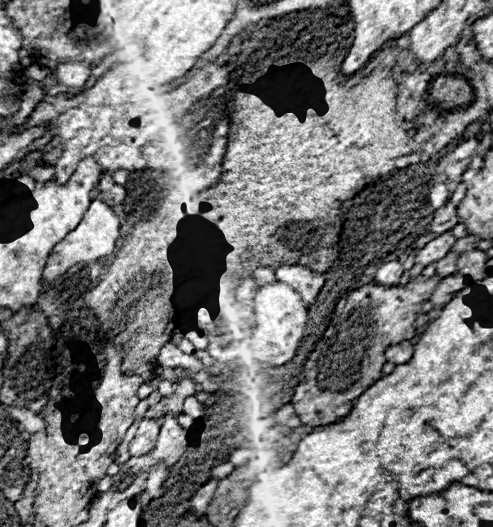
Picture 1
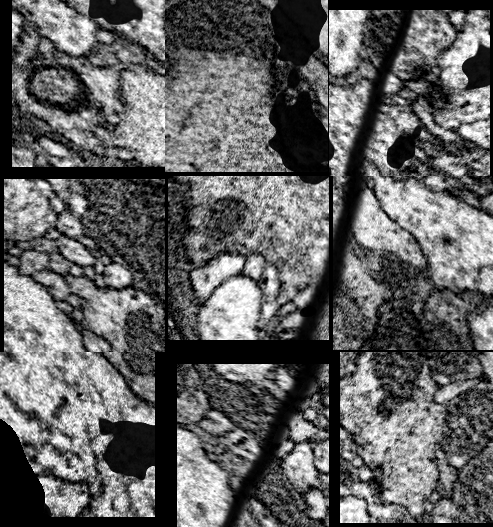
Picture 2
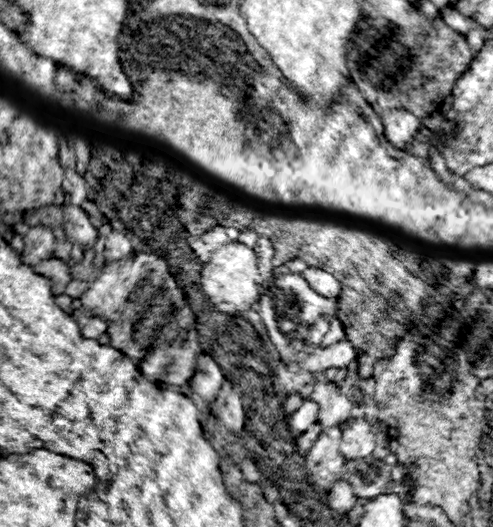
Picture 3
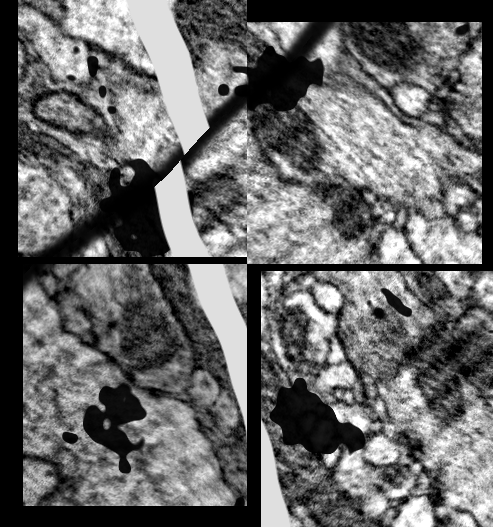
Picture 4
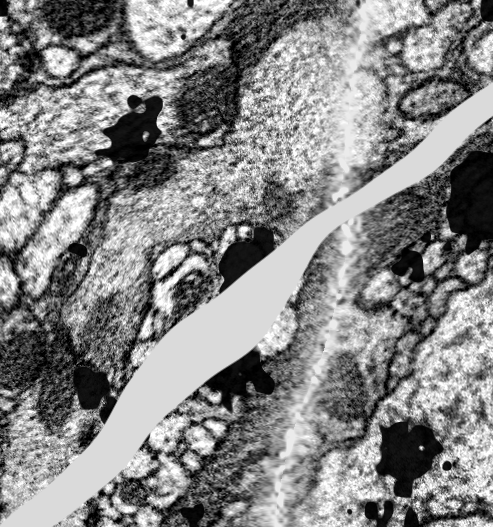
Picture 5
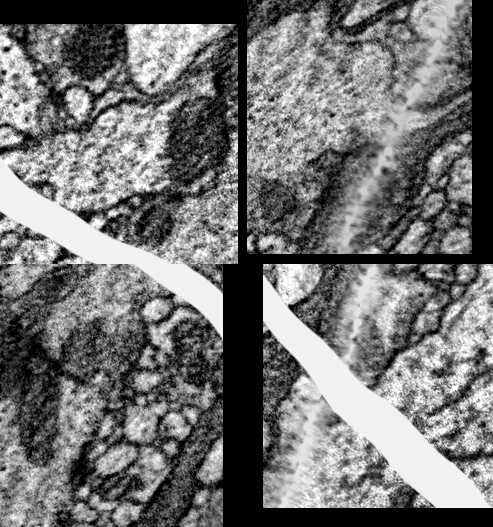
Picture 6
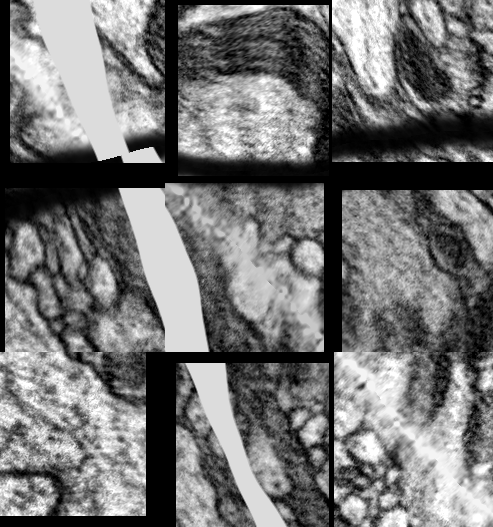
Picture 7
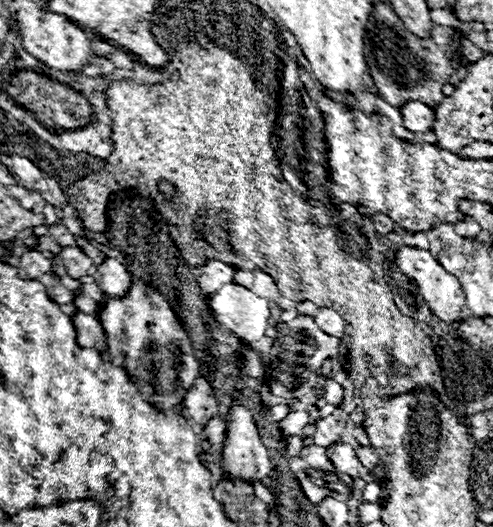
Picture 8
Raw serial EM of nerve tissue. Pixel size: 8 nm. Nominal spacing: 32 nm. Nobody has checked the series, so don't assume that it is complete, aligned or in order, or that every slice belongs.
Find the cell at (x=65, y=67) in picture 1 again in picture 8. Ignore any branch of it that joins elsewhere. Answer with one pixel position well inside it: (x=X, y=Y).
(x=417, y=116)

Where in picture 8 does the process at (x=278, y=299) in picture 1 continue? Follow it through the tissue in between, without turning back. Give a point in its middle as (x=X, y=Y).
(x=241, y=309)

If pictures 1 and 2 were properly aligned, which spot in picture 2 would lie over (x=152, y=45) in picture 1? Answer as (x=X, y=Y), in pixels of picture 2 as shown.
(x=336, y=30)

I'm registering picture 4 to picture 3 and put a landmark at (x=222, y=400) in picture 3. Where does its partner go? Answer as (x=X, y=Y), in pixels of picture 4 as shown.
(x=220, y=403)

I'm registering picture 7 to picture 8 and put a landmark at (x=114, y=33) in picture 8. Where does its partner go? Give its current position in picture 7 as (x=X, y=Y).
(x=124, y=50)

